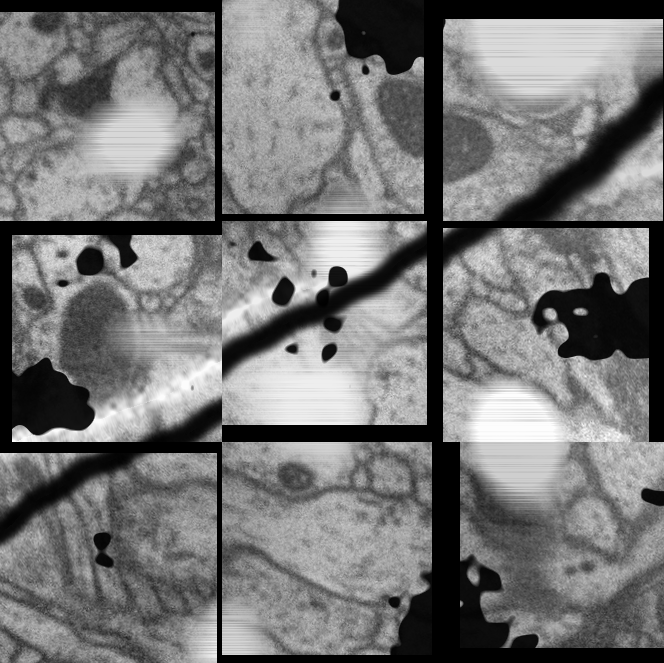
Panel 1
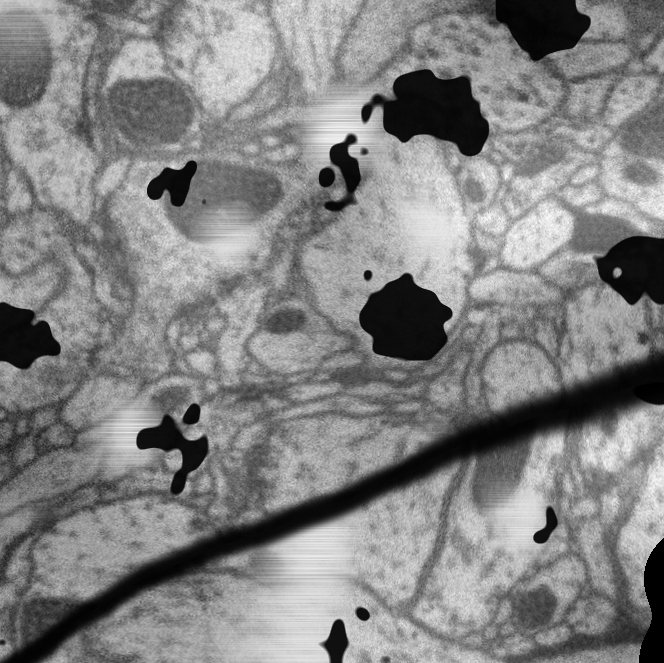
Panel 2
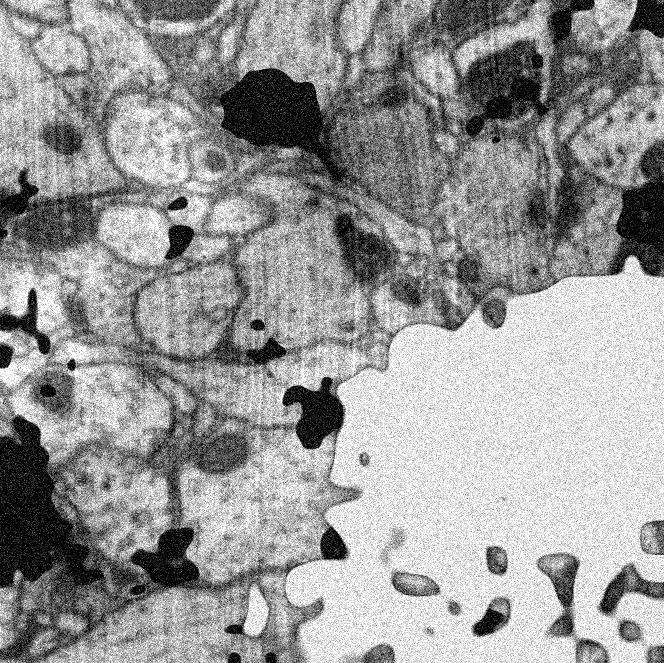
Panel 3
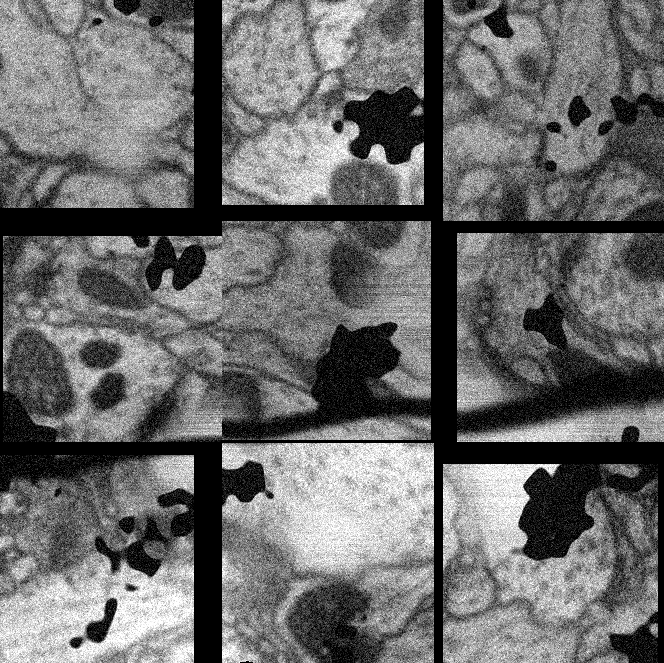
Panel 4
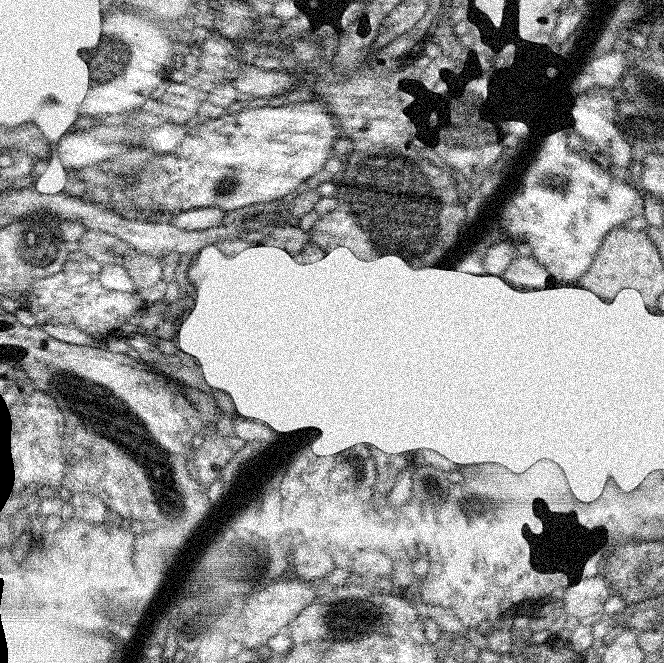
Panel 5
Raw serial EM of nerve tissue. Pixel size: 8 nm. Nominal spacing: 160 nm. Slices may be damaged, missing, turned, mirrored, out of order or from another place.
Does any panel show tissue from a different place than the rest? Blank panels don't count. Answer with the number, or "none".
5

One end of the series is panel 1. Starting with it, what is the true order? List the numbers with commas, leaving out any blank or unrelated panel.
1, 2, 3, 4

